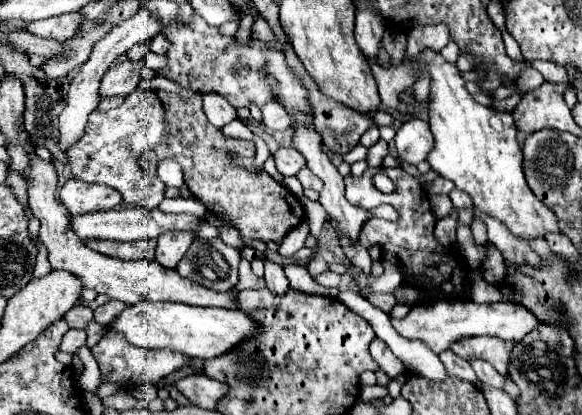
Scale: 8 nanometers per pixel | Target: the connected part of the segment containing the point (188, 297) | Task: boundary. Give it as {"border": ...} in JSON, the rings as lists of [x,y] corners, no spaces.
{"border":[[[27,144],[29,154],[29,168],[25,170],[27,180],[27,194],[29,194],[29,206],[33,208],[33,214],[41,220],[41,242],[49,250],[49,262],[53,270],[65,270],[77,276],[83,284],[83,288],[91,288],[99,294],[107,294],[113,300],[121,300],[125,304],[137,304],[141,300],[151,302],[181,302],[189,306],[221,306],[221,308],[237,308],[237,294],[233,290],[227,292],[215,292],[211,288],[205,288],[201,284],[193,284],[193,280],[185,280],[177,276],[177,270],[161,268],[155,262],[149,260],[137,260],[137,262],[125,262],[117,258],[103,256],[99,252],[93,252],[91,248],[85,248],[81,238],[71,228],[71,214],[69,210],[57,202],[55,190],[57,190],[57,170],[51,160],[41,160],[35,154],[35,146]]]}

